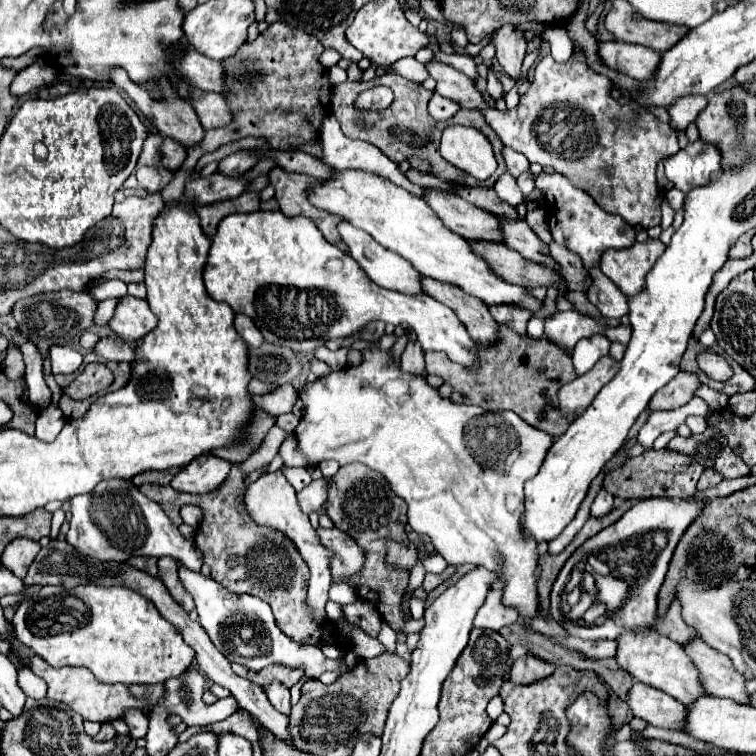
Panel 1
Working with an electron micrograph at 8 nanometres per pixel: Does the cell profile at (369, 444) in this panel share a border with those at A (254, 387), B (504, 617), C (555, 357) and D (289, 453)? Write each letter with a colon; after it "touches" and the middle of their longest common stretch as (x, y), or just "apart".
A: apart
B: touches (508, 606)
C: touches (502, 410)
D: touches (299, 449)

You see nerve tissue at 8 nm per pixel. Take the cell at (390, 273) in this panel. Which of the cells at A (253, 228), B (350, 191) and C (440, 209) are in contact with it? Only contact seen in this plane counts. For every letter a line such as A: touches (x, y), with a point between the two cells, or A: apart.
A: touches (377, 283)
B: touches (385, 247)
C: apart

